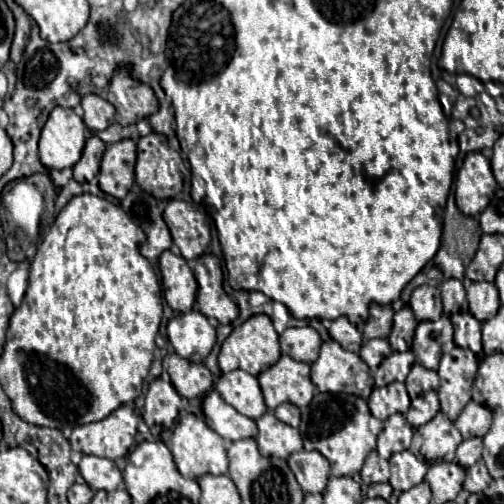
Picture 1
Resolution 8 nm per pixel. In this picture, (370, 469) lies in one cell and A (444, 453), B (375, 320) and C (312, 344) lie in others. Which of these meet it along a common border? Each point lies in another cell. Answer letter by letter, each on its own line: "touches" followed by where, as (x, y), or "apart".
A: apart
B: apart
C: apart

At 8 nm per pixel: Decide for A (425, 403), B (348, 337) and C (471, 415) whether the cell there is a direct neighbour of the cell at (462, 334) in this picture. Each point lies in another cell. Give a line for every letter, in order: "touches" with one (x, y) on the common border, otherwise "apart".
A: apart
B: apart
C: apart

